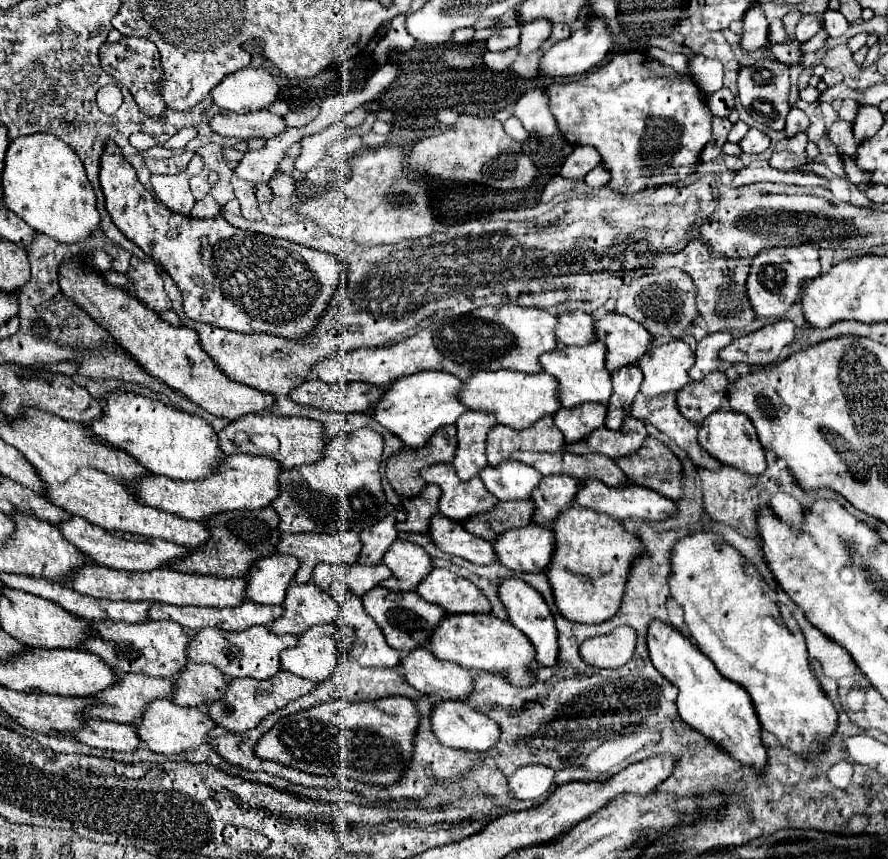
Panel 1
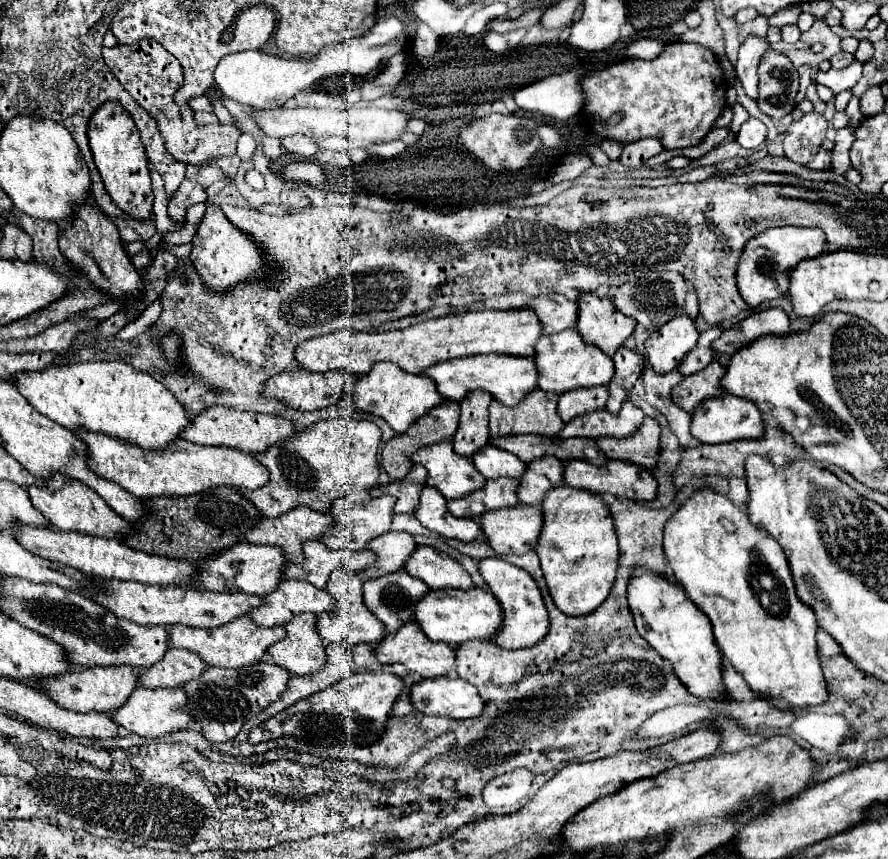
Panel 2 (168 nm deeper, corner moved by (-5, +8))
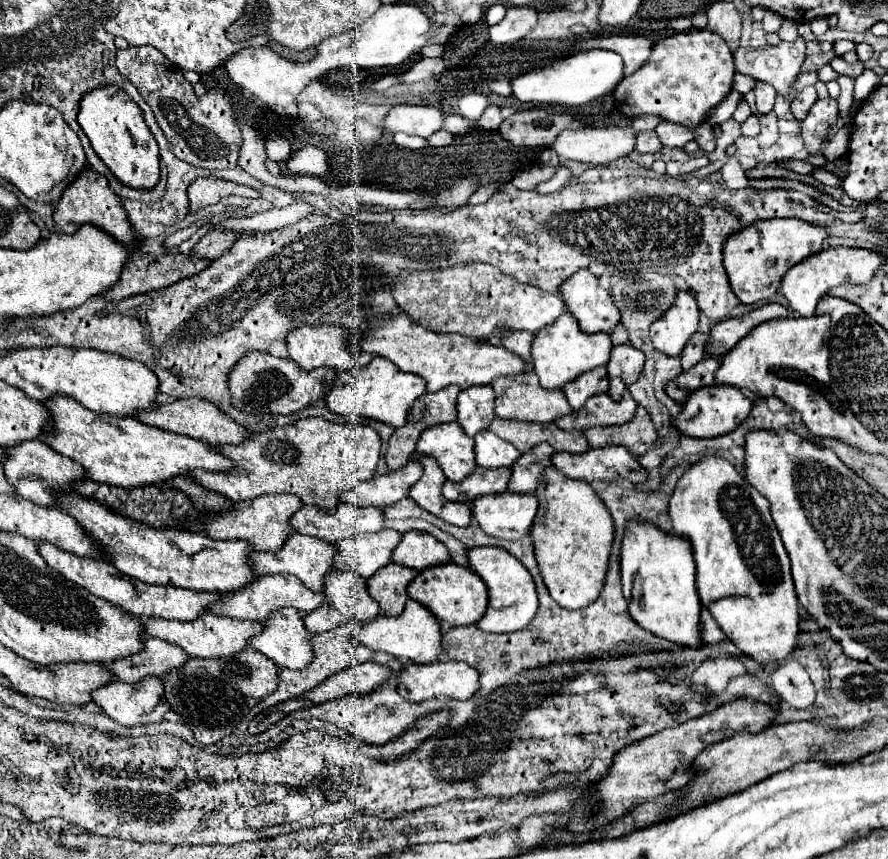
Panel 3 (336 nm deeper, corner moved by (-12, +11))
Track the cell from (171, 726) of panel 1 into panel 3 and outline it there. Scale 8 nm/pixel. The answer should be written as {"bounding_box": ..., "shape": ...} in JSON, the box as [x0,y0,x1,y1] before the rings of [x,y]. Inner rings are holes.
{"bounding_box":[91,676,169,726],"shape":[[[147,676],[135,684],[125,682],[111,682],[95,692],[91,692],[93,702],[115,722],[123,726],[135,726],[135,724],[149,724],[149,722],[161,722],[163,714],[169,712],[167,700],[163,700],[163,684],[157,676]]]}

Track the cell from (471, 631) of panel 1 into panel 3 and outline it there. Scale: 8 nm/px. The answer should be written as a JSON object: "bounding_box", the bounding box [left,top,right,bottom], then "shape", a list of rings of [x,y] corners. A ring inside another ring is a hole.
{"bounding_box":[407,562,487,626],"shape":[[[455,562],[437,564],[433,568],[421,570],[407,586],[409,598],[427,606],[439,622],[449,622],[451,626],[469,626],[483,618],[487,608],[487,586],[483,580],[469,568],[463,568]]]}

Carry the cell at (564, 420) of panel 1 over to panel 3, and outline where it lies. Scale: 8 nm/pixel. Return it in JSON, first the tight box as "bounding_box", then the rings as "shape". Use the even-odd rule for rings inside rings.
{"bounding_box":[563,368,609,412],"shape":[[[593,368],[593,370],[587,370],[583,372],[581,376],[577,376],[575,380],[567,382],[563,386],[563,392],[571,404],[571,408],[577,412],[585,400],[589,396],[595,396],[595,394],[603,394],[607,392],[609,388],[609,378],[607,378],[607,370],[605,368]]]}

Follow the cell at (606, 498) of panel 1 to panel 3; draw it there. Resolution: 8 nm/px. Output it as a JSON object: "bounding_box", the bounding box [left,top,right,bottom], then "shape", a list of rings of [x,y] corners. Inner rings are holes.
{"bounding_box":[551,446,647,484],"shape":[[[623,446],[589,448],[583,454],[555,452],[551,456],[551,464],[565,476],[585,482],[601,480],[609,484],[617,478],[625,478],[633,484],[639,484],[647,478],[643,468],[639,468],[637,458],[633,458]]]}

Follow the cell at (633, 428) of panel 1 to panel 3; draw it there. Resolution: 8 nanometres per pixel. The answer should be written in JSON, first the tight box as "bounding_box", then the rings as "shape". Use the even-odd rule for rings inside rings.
{"bounding_box":[555,390,635,430],"shape":[[[625,390],[621,400],[611,400],[609,394],[595,394],[591,396],[585,406],[577,412],[571,412],[563,418],[557,418],[555,424],[563,430],[575,430],[575,420],[577,418],[585,418],[587,426],[619,426],[625,424],[627,420],[631,420],[631,416],[635,414],[635,400],[631,400],[631,394]]]}

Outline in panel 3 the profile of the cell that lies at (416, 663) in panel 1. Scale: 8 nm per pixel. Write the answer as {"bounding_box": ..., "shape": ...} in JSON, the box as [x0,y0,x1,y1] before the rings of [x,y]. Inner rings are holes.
{"bounding_box":[355,600,441,664],"shape":[[[407,600],[405,610],[399,616],[377,616],[371,622],[363,624],[355,634],[355,640],[365,644],[371,650],[385,650],[387,654],[399,658],[401,662],[415,662],[415,664],[429,664],[437,660],[437,654],[441,652],[441,630],[439,620],[435,620],[435,614],[431,614],[423,604],[415,600]]]}

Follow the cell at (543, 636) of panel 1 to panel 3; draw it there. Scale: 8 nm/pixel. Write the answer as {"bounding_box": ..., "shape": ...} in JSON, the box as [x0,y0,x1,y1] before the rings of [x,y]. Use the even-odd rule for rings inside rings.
{"bounding_box":[465,546,539,634],"shape":[[[475,546],[467,548],[465,554],[473,572],[481,576],[481,580],[489,590],[489,604],[485,616],[475,626],[483,632],[495,632],[495,634],[525,628],[525,624],[529,624],[535,618],[539,604],[535,584],[527,568],[519,560],[515,560],[515,556],[511,556],[507,550],[497,546]]]}

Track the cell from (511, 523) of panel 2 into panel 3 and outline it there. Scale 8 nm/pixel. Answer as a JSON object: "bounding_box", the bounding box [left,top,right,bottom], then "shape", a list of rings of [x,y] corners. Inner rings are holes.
{"bounding_box":[471,492,539,540],"shape":[[[503,492],[473,500],[471,514],[489,536],[517,540],[519,536],[529,534],[537,506],[539,502],[533,494]]]}

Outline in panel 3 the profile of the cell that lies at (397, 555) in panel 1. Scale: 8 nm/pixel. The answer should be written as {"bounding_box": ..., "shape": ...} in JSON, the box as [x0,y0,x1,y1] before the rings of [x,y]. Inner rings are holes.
{"bounding_box":[333,528,401,578],"shape":[[[383,528],[371,534],[357,534],[335,542],[337,550],[333,556],[333,570],[337,572],[357,572],[363,578],[373,576],[379,568],[391,562],[391,552],[399,544],[401,532]]]}

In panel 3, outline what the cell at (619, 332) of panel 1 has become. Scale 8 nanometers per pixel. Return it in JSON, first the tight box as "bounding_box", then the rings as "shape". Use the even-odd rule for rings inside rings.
{"bounding_box":[561,270,619,332],"shape":[[[579,270],[565,280],[561,294],[583,332],[611,332],[619,324],[619,310],[589,270]]]}

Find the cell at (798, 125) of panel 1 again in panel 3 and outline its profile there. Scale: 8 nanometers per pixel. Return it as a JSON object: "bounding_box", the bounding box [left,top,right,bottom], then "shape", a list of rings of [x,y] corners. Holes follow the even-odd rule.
{"bounding_box":[791,86,817,122],"shape":[[[807,86],[805,90],[801,90],[801,92],[793,98],[793,102],[791,102],[791,112],[793,112],[795,120],[801,122],[801,120],[807,116],[809,108],[815,104],[815,100],[817,100],[817,90],[815,90],[815,86]]]}

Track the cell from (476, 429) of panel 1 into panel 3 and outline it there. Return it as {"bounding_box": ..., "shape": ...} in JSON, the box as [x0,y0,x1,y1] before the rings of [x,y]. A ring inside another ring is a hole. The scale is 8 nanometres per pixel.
{"bounding_box":[457,384,495,436],"shape":[[[489,384],[461,390],[457,396],[457,422],[463,426],[467,436],[475,436],[479,430],[489,428],[495,418],[493,400],[495,396]]]}

